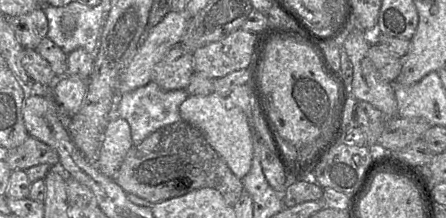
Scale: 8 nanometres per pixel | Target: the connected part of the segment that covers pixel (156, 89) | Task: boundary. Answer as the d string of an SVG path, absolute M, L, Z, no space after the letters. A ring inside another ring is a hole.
M150 81L118 97L117 115L129 124L133 144L139 144L161 127L181 121L179 106L187 97L185 89L166 91Z

